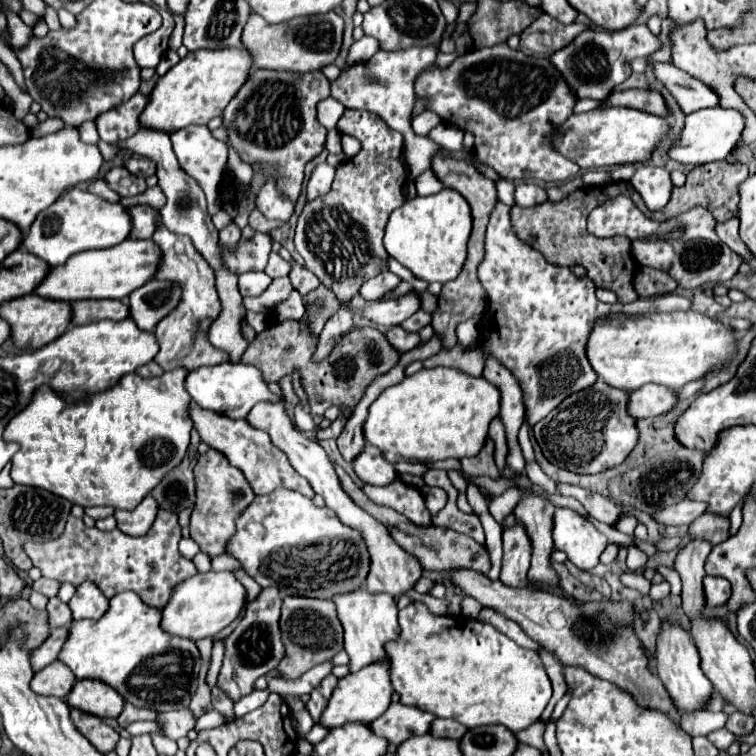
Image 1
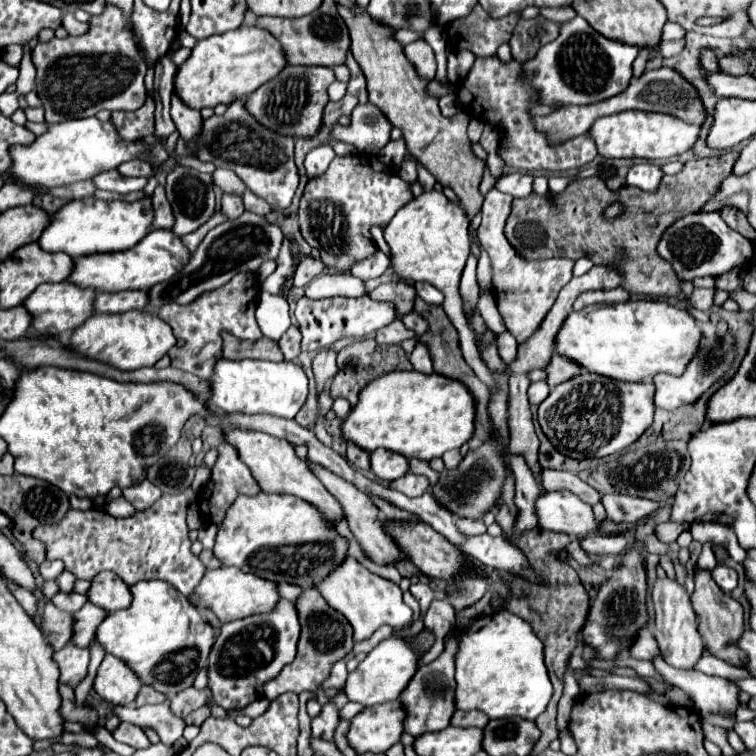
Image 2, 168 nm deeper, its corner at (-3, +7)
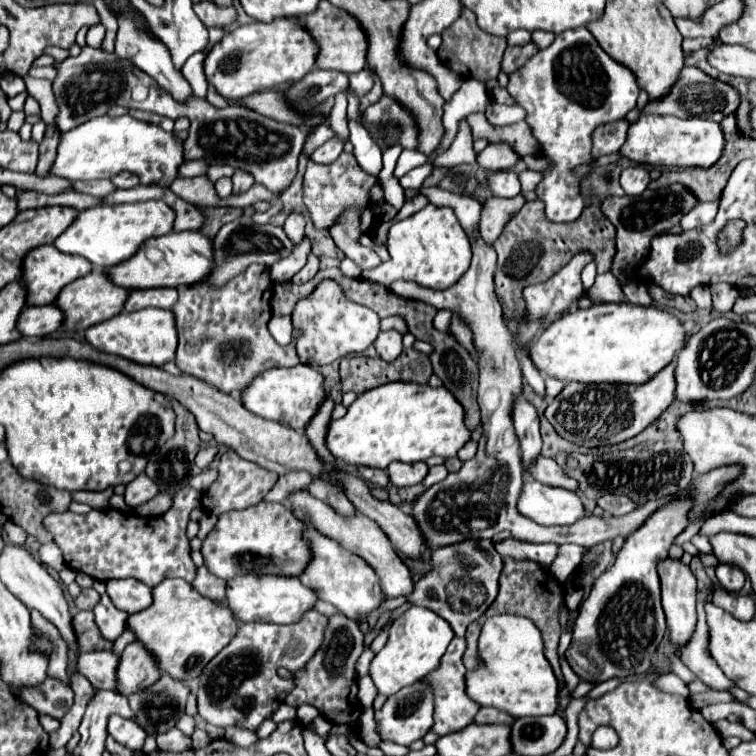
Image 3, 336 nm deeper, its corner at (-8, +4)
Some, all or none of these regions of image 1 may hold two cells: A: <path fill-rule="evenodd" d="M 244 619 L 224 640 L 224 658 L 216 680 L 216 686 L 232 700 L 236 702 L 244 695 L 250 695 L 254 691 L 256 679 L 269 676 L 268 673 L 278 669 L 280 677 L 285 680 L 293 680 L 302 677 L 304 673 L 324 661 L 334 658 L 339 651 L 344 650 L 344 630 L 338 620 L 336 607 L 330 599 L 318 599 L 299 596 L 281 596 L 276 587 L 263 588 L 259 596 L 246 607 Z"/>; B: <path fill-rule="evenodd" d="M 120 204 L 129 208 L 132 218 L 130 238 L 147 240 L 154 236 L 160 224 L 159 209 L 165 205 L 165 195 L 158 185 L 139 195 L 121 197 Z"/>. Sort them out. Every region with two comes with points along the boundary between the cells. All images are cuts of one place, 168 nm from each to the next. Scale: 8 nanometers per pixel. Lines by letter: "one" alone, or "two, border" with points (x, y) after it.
A: two, border (282, 597), (278, 623), (284, 655), (277, 664), (277, 668)
B: two, border (129, 208), (143, 203), (155, 206), (158, 209)

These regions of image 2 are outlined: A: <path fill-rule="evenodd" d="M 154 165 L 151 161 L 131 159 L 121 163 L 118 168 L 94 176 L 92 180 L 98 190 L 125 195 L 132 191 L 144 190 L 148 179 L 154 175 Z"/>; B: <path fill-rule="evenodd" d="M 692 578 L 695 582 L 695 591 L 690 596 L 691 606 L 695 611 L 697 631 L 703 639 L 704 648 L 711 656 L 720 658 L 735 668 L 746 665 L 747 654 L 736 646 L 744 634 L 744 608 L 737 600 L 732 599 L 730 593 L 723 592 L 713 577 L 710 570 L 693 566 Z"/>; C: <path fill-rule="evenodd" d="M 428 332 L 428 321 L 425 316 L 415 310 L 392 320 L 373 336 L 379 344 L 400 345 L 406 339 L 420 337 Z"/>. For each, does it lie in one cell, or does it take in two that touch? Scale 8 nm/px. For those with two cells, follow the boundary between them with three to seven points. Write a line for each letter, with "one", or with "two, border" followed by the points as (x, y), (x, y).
A: two, border (118, 168), (122, 175), (141, 175), (147, 179)
B: one
C: two, border (401, 319), (409, 327), (418, 336)

